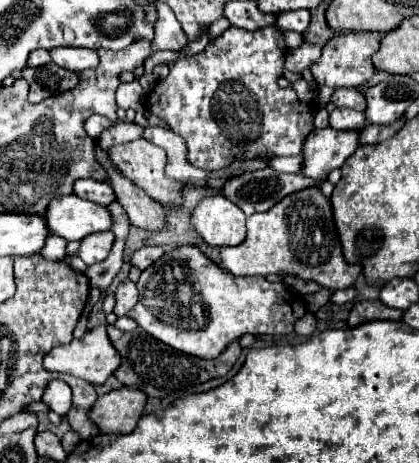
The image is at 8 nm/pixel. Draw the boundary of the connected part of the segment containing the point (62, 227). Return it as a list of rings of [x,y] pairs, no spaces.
[[[76,194],[54,198],[44,214],[52,234],[64,240],[82,240],[88,234],[104,232],[114,226],[112,214],[106,206],[78,198]]]

